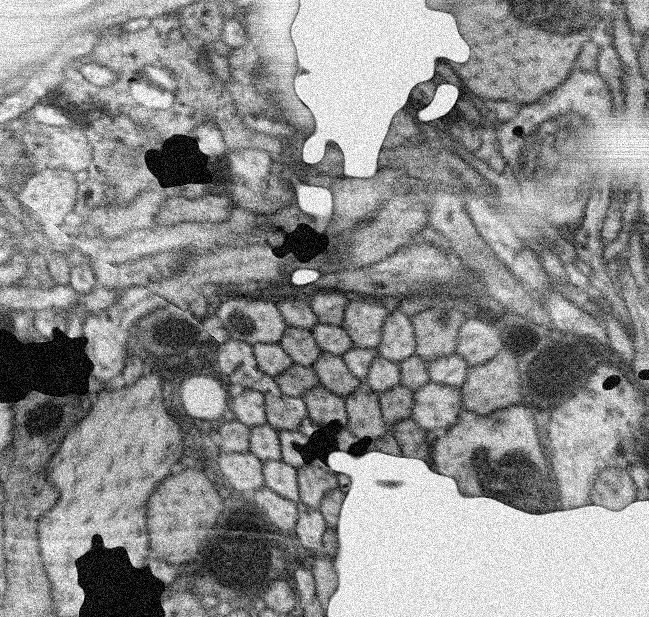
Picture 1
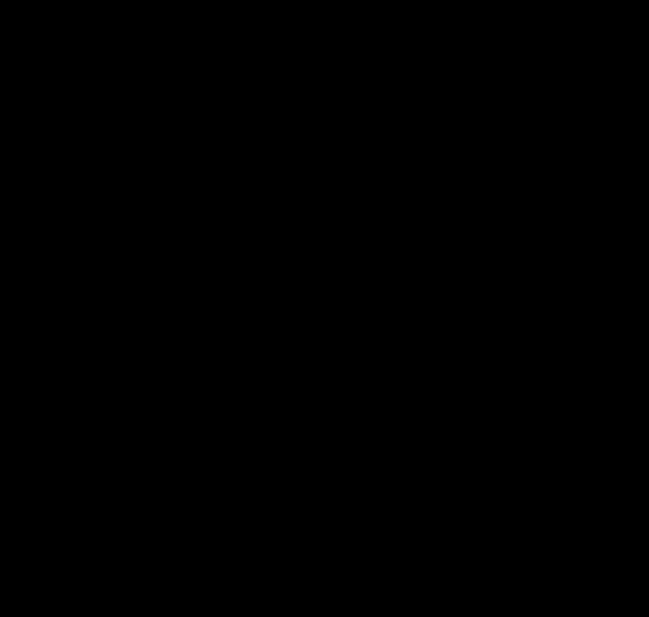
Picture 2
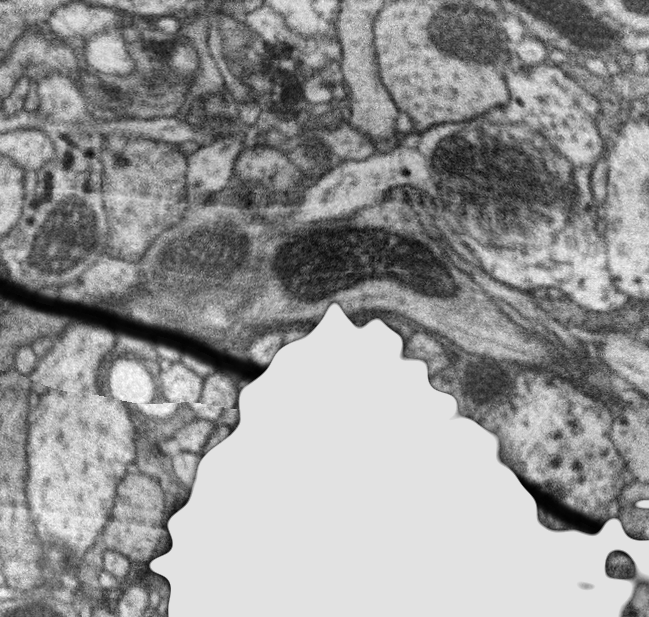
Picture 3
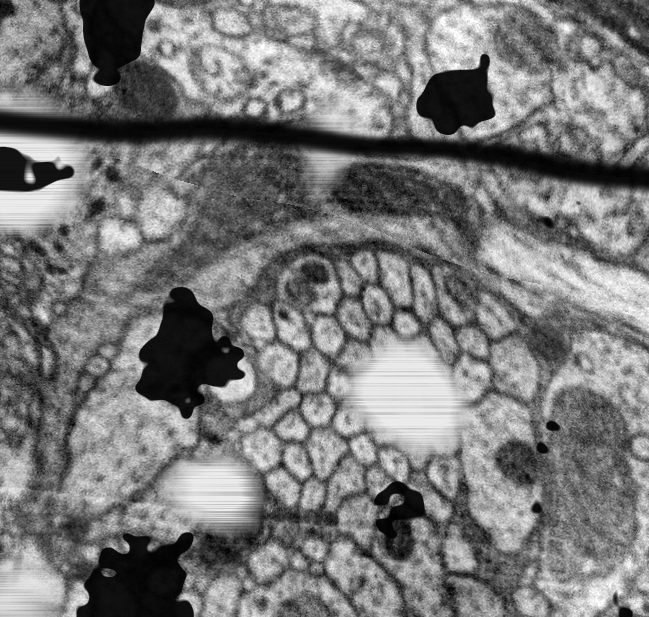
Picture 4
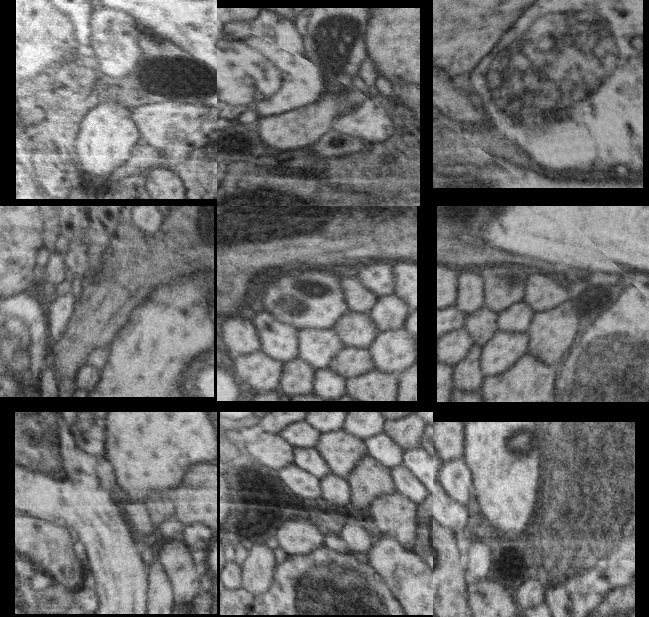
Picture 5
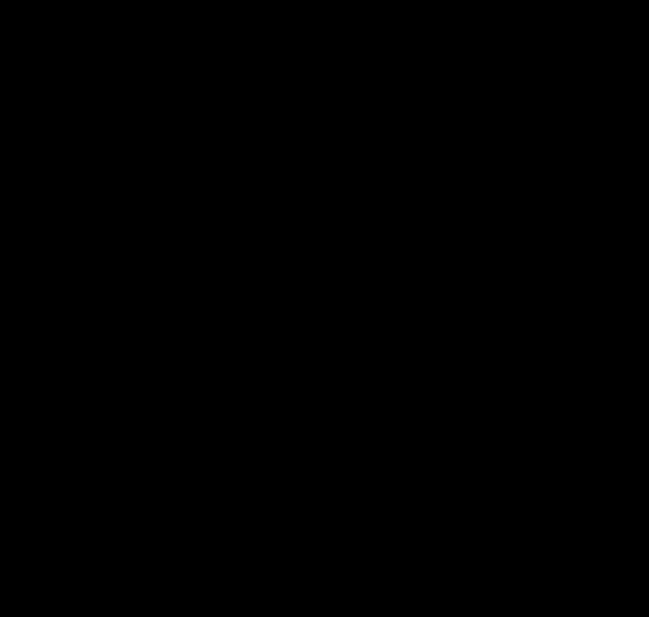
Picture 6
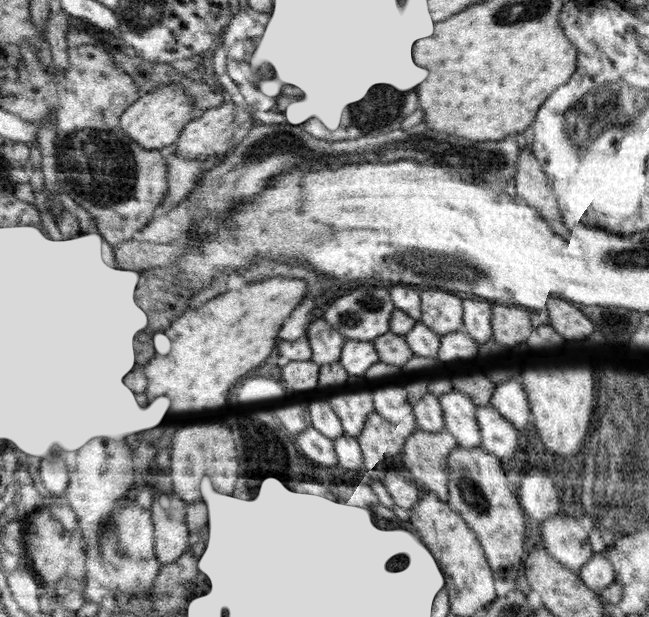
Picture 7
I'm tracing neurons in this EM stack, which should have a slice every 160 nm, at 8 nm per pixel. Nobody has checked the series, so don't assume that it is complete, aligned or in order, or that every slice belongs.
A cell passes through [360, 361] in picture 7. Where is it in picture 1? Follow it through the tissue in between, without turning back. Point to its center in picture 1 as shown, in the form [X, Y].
[271, 359]

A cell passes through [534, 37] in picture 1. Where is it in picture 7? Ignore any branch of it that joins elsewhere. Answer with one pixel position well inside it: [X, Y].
[486, 71]

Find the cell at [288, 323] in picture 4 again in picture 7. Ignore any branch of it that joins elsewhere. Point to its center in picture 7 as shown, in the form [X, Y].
[327, 346]

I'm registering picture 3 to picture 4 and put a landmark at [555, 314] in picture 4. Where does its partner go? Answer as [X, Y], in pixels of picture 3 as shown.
[503, 350]

